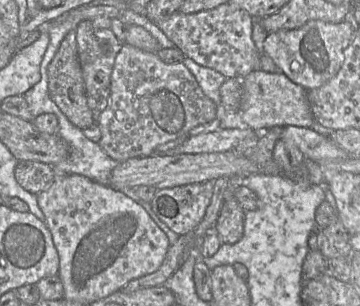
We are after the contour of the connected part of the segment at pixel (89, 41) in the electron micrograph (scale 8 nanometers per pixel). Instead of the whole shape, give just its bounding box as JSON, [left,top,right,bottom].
[75,20,123,122]

